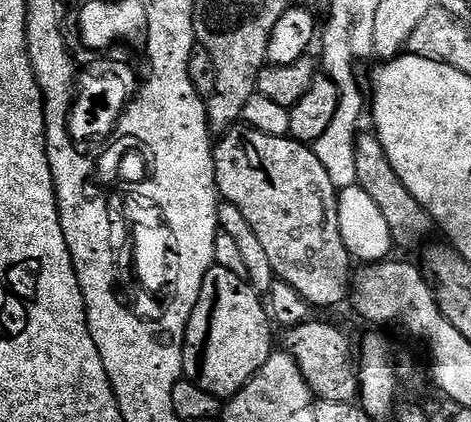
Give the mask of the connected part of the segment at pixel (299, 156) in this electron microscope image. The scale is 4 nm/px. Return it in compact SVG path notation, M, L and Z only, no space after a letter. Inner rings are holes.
M236 125L214 144L213 154L215 156L216 192L221 196L222 202L237 205L238 211L241 212L241 217L245 217L245 221L249 221L249 229L253 229L253 233L257 233L257 241L261 241L265 254L269 256L269 265L273 265L273 273L276 280L291 286L311 309L316 309L316 307L335 307L342 299L344 302L351 290L353 257L347 252L347 246L341 241L339 222L337 221L337 205L339 204L337 189L333 185L333 181L329 181L329 173L325 173L325 169L321 166L321 161L317 161L314 150L308 144L298 143L296 139L286 135L269 137L269 133L261 133L257 129L246 125Z

